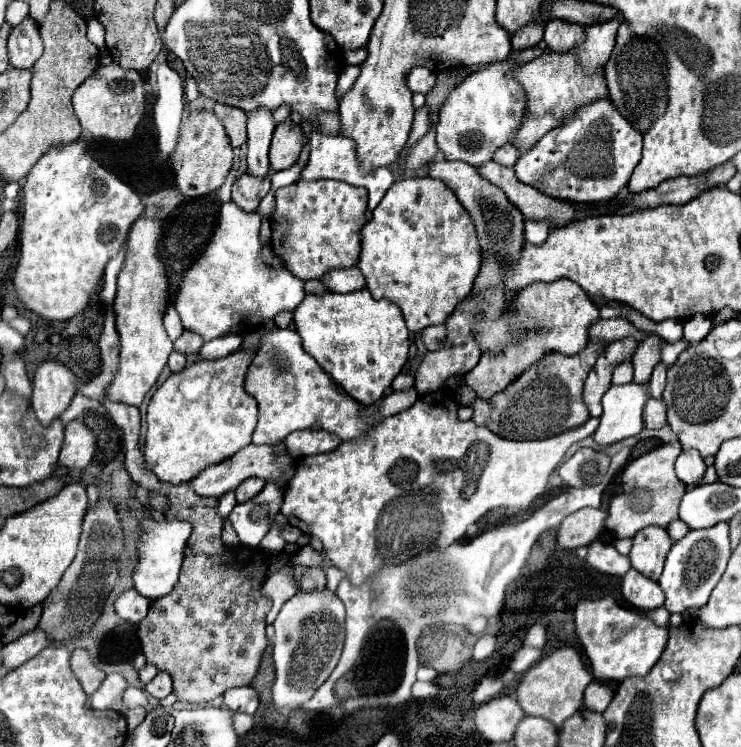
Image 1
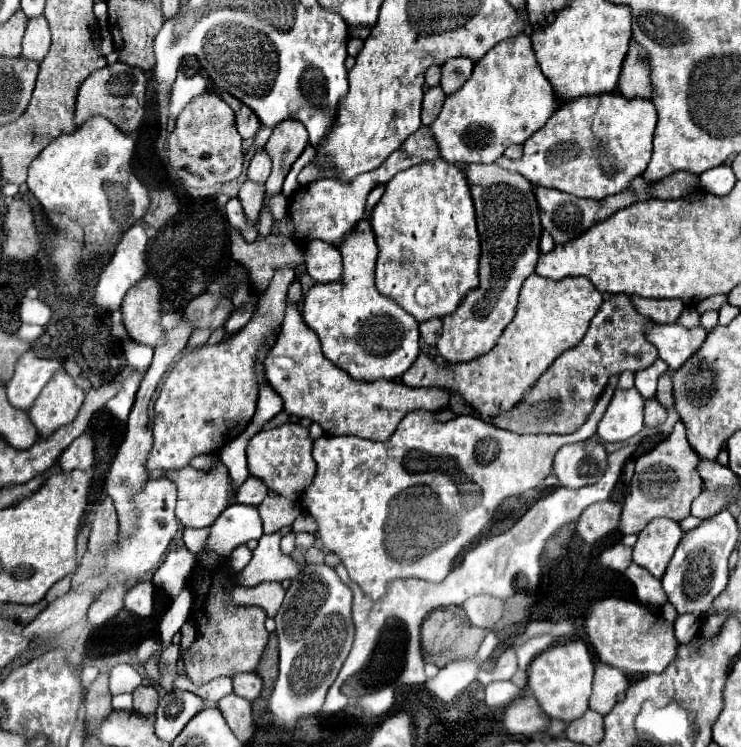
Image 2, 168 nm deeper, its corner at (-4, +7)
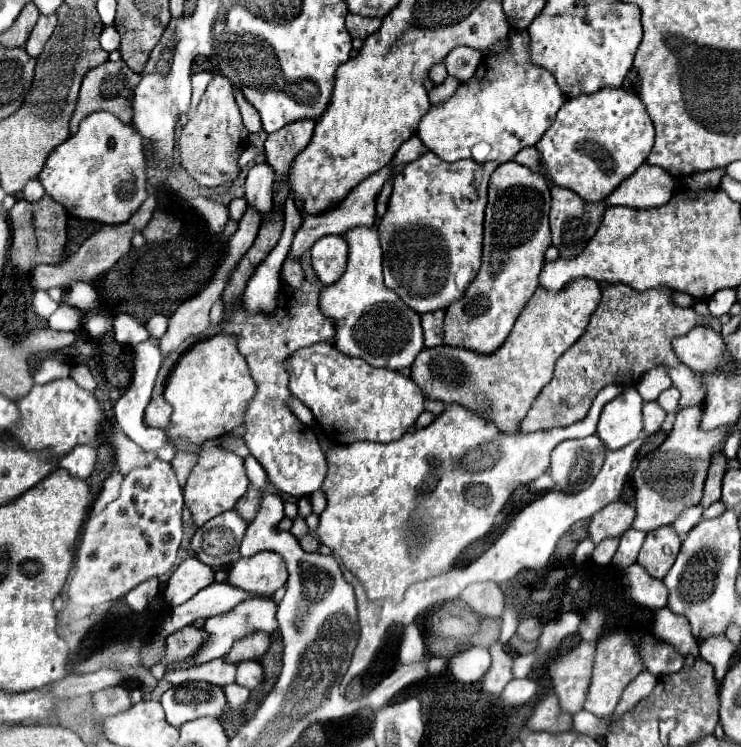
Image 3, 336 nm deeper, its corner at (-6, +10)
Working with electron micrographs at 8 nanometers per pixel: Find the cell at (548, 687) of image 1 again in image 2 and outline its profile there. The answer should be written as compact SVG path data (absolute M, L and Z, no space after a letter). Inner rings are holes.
M570 641L546 649L532 661L532 665L528 667L528 689L532 691L538 705L544 709L548 717L570 723L580 715L584 715L584 711L588 709L592 675L594 675L594 661L588 645L584 641Z

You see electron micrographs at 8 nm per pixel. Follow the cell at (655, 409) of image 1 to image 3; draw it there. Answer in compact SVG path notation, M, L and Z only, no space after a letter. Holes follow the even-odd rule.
M646 402L644 404L644 430L648 434L658 432L664 418L666 418L666 412L658 406L658 402Z

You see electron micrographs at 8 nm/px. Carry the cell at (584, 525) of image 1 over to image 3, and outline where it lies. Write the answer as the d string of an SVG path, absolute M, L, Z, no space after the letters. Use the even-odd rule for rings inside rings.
M622 500L612 502L612 506L606 506L604 510L596 512L590 518L590 528L588 534L594 544L606 540L606 538L618 538L622 536L634 520L634 508Z

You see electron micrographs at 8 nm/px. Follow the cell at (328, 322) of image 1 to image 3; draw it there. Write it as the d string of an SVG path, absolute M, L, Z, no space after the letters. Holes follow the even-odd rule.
M356 226L344 234L344 240L348 242L348 266L342 278L330 286L324 286L320 290L320 312L330 318L336 326L334 346L350 356L350 358L364 358L374 368L390 368L390 370L402 370L412 366L414 358L424 348L422 338L422 326L420 316L406 306L392 290L388 290L382 282L382 248L380 238L376 232L376 226Z

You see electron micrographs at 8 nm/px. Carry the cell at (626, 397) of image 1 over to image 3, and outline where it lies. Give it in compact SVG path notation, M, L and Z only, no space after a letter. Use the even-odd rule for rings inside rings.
M628 388L604 406L596 434L608 448L616 450L638 438L642 432L642 404L644 400L636 388Z

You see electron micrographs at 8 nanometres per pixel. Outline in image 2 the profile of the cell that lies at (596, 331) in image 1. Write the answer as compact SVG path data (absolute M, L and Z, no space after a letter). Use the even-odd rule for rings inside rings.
M678 323L672 325L656 325L648 331L650 341L654 341L660 351L660 359L664 359L672 371L682 367L704 343L708 331L704 327L686 329Z

